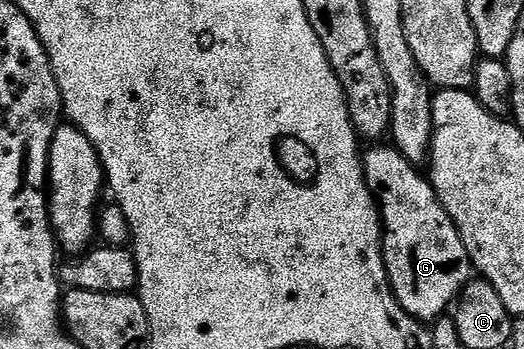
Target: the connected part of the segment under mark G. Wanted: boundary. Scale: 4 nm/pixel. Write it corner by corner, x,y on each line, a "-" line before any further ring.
378,143
370,150
365,150
362,159
362,169
366,172
366,182
370,188
370,193
374,196
374,200
378,206
378,211
382,219
382,258
386,264
386,274
390,280
390,286
393,293
397,297
397,301
410,315
423,323
432,323
443,316
451,305
457,300
462,289
472,280
472,266
470,264
470,256
464,247
464,243
460,239
460,231
452,223
452,219
448,215
448,211
440,203
440,199
436,195
433,185
430,184
430,178
419,166
413,165
400,150
394,148
390,143

